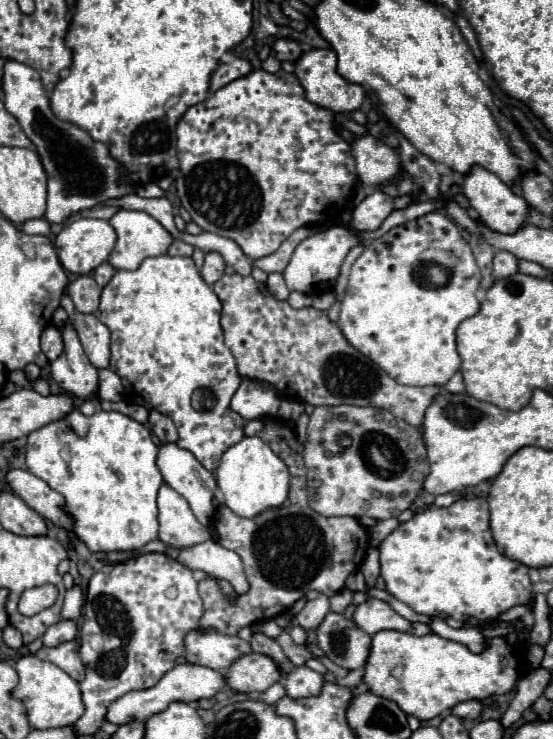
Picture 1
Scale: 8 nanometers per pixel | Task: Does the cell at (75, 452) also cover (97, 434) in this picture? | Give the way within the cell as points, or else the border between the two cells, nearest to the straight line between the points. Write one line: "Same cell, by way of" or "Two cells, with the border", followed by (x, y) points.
Same cell, by way of (89, 447)

